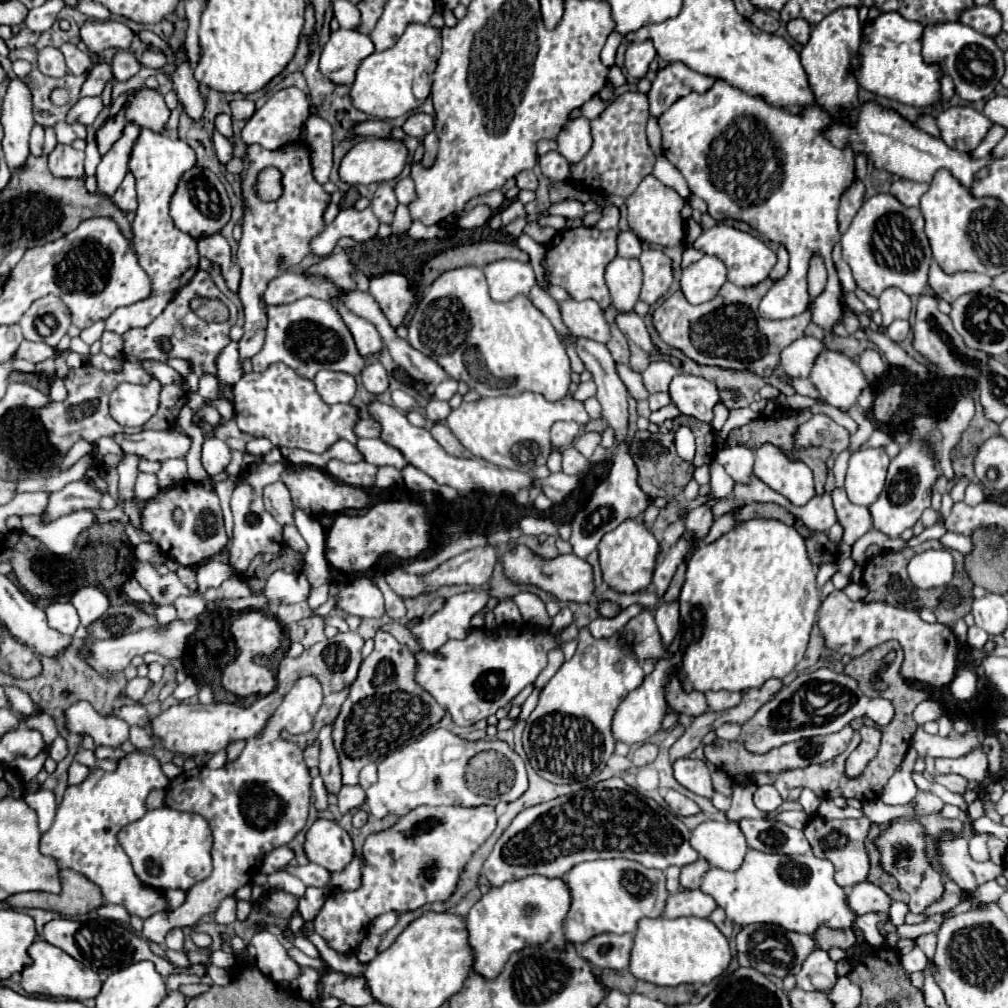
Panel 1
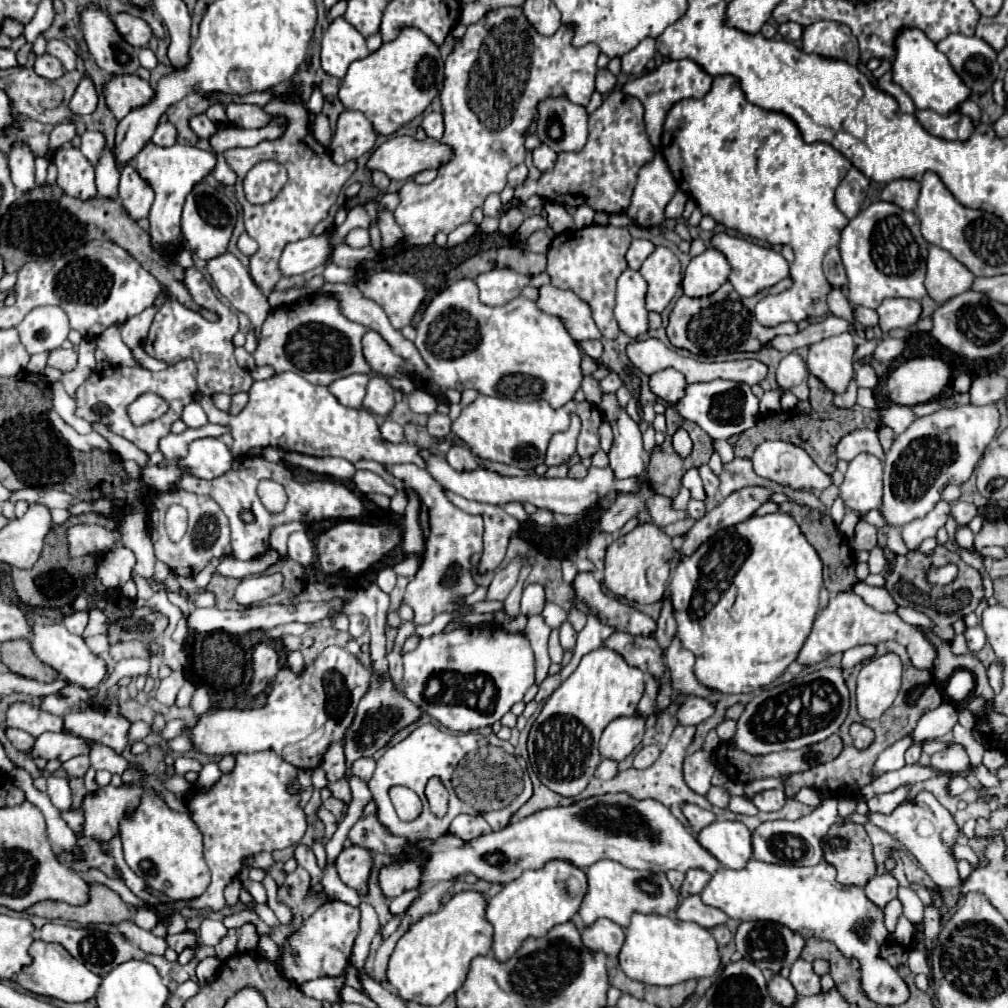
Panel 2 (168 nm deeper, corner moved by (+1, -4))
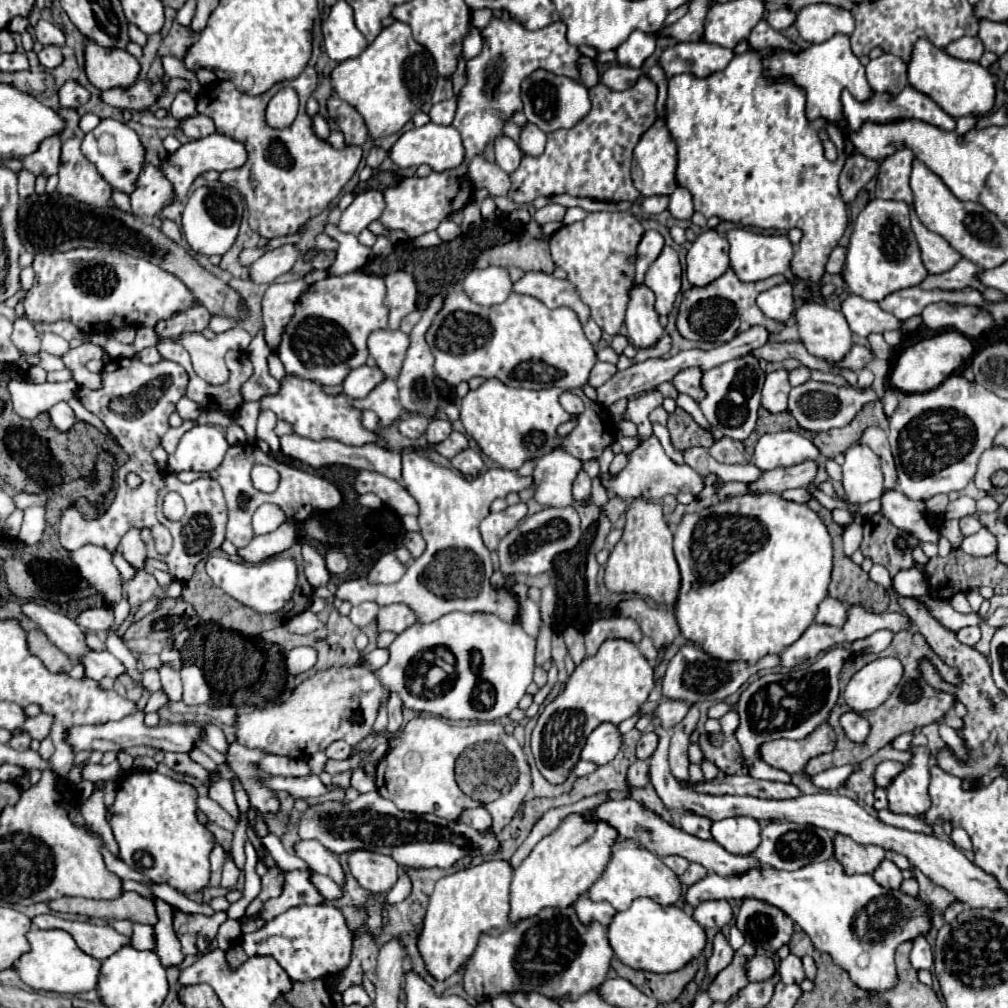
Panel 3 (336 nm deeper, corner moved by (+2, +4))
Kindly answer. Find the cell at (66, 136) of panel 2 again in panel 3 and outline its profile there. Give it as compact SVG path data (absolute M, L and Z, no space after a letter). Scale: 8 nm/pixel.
M51 136L43 140L41 148L35 154L23 158L23 166L29 168L29 172L33 172L35 176L51 176L57 172L59 156L61 156L61 140L59 136Z

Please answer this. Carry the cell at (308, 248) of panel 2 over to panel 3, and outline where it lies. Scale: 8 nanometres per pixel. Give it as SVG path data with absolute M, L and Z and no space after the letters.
M285 244L265 252L255 264L249 266L249 280L255 284L273 284L279 276L291 270L301 252L295 244Z

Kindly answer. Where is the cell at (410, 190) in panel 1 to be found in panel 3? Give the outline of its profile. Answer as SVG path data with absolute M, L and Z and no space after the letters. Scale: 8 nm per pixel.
M367 190L363 194L357 194L353 204L341 214L337 228L341 232L359 236L361 230L365 230L373 220L381 216L383 208L385 208L385 200L379 190Z

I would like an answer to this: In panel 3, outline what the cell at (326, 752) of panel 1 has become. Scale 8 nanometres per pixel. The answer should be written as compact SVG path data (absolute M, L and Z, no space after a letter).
M337 740L337 742L333 742L333 744L329 744L329 746L327 746L325 754L327 754L327 758L347 760L347 758L349 758L349 754L351 754L351 746L349 746L349 744L345 744L343 740Z

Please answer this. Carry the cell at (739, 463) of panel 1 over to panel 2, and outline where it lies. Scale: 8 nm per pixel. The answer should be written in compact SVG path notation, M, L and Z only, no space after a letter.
M726 440L714 442L714 448L716 448L716 452L720 454L720 458L722 458L724 464L728 464L728 462L734 460L734 450L732 450L732 446L730 446Z

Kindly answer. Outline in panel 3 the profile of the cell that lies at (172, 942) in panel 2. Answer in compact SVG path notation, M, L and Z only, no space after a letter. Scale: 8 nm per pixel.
M177 912L173 918L173 928L181 940L183 952L201 954L205 948L209 948L211 940L217 936L217 930L225 918L227 912L215 912L213 916Z

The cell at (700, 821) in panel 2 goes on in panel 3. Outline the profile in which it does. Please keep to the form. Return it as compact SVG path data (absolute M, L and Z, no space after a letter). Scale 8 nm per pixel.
M685 812L681 816L681 828L691 834L691 836L697 836L697 838L703 838L703 840L709 840L711 838L711 820L709 818L703 818L703 816L697 816L697 814L691 814L691 812Z

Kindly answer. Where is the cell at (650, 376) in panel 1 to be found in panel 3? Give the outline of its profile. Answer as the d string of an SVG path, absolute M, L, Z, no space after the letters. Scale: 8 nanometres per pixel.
M685 368L673 378L673 384L677 392L689 394L699 404L705 398L705 390L701 388L701 376L703 376L701 368Z

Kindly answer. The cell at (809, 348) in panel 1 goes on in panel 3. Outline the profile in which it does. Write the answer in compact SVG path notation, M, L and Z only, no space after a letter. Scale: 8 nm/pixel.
M777 370L767 374L765 386L763 386L763 408L779 414L787 410L787 396L789 396L789 372L787 370Z

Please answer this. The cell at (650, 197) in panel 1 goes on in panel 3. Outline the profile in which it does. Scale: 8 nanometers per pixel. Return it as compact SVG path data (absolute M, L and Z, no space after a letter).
M659 118L637 142L633 152L633 184L643 196L657 196L657 194L671 194L677 188L675 180L675 168L677 168L677 146L667 130L667 124L663 118Z

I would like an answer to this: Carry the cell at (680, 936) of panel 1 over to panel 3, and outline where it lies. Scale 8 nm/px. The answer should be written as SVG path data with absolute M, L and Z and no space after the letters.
M637 898L627 910L617 912L607 926L607 938L615 956L635 970L667 974L681 970L691 958L703 954L707 936L703 928L677 906L659 906L649 898Z

